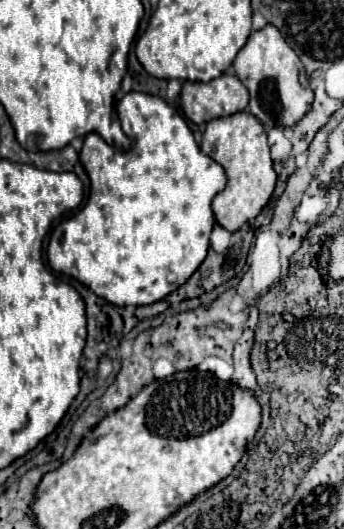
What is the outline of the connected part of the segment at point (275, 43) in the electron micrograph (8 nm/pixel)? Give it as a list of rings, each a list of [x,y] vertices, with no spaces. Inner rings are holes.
[[[272,24],[250,34],[246,46],[238,52],[232,66],[240,82],[250,92],[248,112],[256,116],[266,130],[272,130],[276,126],[292,128],[310,112],[314,92],[310,90],[304,66]]]

